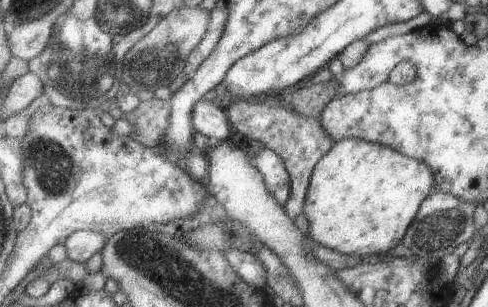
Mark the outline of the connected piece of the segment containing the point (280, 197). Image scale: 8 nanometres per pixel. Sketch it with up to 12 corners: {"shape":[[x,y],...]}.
{"shape":[[256,146],[253,162],[283,206],[290,184],[277,153]]}

